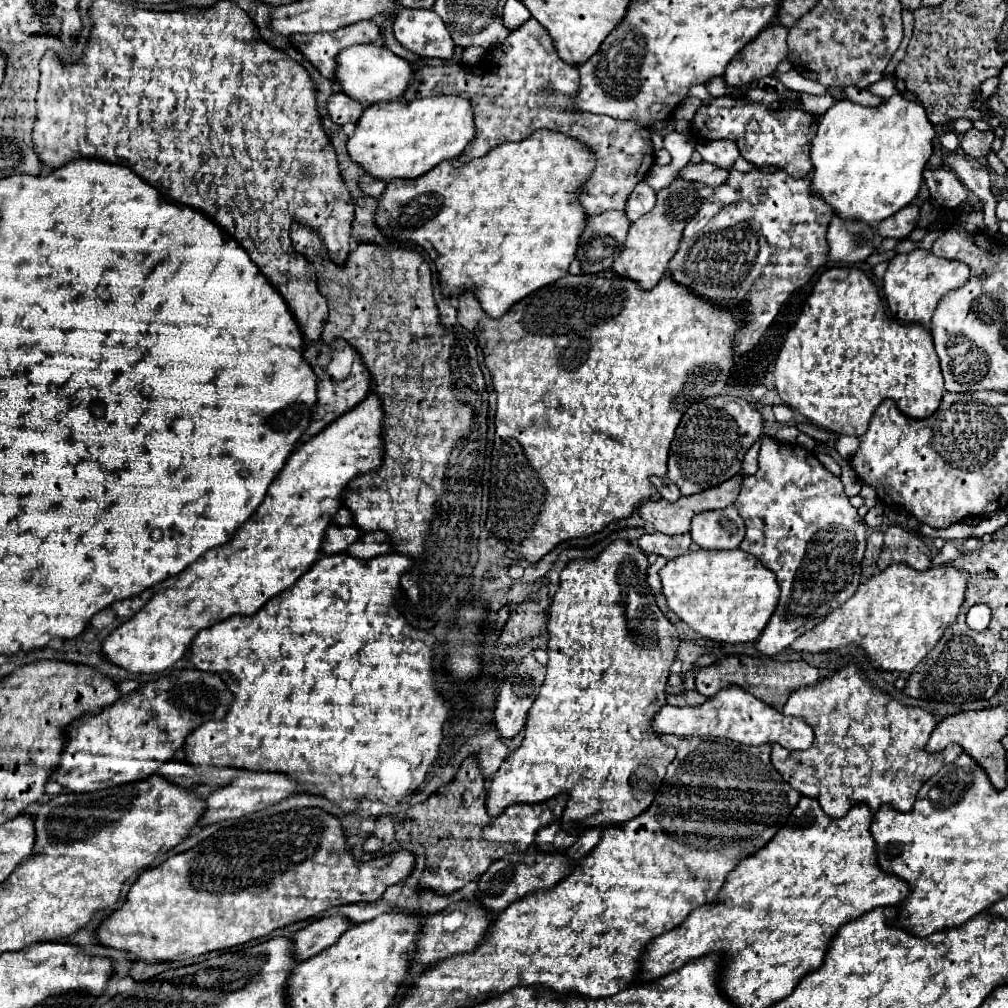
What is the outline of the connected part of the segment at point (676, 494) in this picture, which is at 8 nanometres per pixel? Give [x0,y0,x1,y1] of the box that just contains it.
[649,476,681,502]

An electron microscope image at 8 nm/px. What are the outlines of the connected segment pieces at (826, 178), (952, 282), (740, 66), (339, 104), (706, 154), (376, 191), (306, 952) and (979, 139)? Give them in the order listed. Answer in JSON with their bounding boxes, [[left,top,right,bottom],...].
[[811,94,937,222],[883,250,969,324],[725,24,789,86],[327,92,365,124],[697,140,741,168],[361,174,387,198],[295,916,349,962],[961,128,995,160]]

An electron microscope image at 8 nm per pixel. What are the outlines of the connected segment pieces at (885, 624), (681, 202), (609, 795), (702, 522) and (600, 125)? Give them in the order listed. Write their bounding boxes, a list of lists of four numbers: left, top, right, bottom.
[[789,564,969,672],[613,178,703,290],[487,540,679,828],[691,506,745,550],[403,18,653,214]]

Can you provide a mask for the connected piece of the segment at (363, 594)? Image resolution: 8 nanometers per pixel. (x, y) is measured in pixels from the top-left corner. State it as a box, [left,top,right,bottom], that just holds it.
[185,552,451,812]

